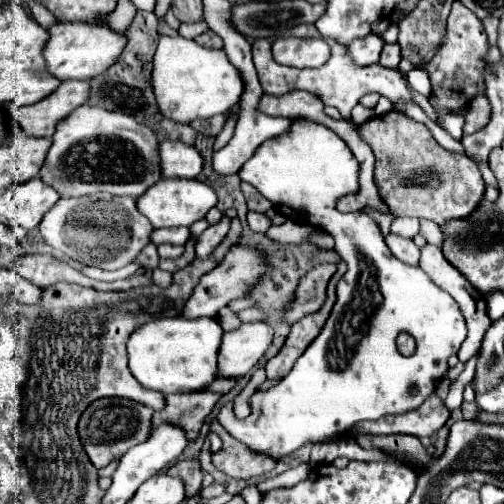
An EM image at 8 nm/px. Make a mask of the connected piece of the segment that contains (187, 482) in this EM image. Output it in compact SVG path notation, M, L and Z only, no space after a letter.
M176 461L168 471L170 477L178 477L186 487L186 497L196 497L202 483L202 469L198 461Z

